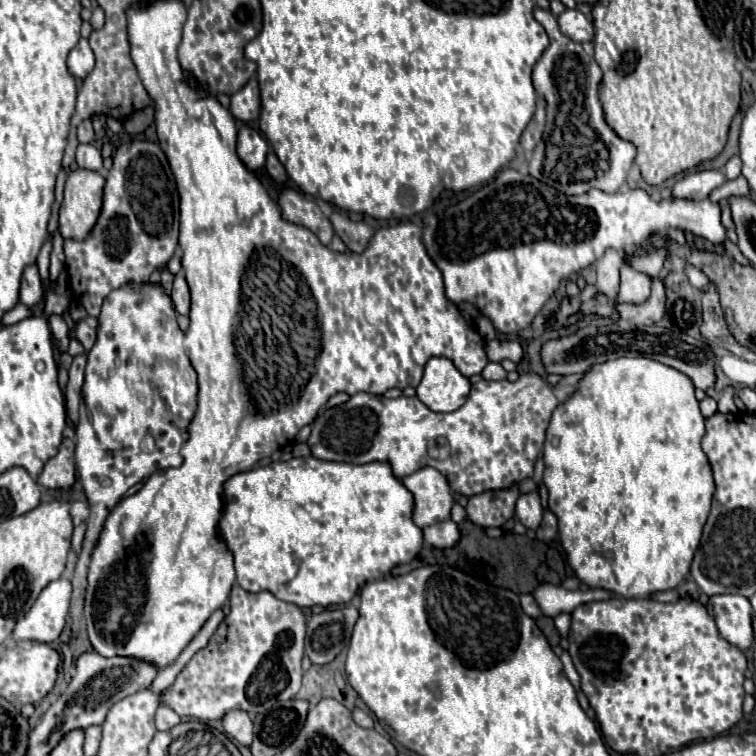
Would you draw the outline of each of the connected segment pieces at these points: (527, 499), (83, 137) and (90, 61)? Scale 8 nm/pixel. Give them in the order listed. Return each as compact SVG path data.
M530 491L518 497L516 501L516 517L520 519L522 525L536 529L542 521L542 505L540 505L540 497L538 491Z
M84 119L78 125L78 141L80 143L92 143L94 141L94 129L92 129L92 121Z
M80 39L78 45L68 55L68 67L76 79L84 79L94 67L94 53L88 45L88 39Z

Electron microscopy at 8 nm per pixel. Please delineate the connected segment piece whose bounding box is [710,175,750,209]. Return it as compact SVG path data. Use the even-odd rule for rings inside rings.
M742 175L736 177L736 179L732 179L732 181L726 181L722 187L718 187L716 191L710 193L710 199L712 201L719 201L718 203L722 209L722 201L726 201L726 205L728 205L728 199L726 197L730 197L730 195L748 195L750 189L744 183L746 183L746 179Z

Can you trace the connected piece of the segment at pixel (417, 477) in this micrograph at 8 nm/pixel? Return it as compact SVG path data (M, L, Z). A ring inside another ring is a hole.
M422 467L402 483L414 493L414 523L418 527L450 519L454 497L448 479L438 469Z

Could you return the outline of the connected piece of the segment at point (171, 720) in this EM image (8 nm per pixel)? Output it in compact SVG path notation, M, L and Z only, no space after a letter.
M158 707L156 711L156 729L158 731L168 731L178 723L180 723L178 713L174 713L170 707Z

